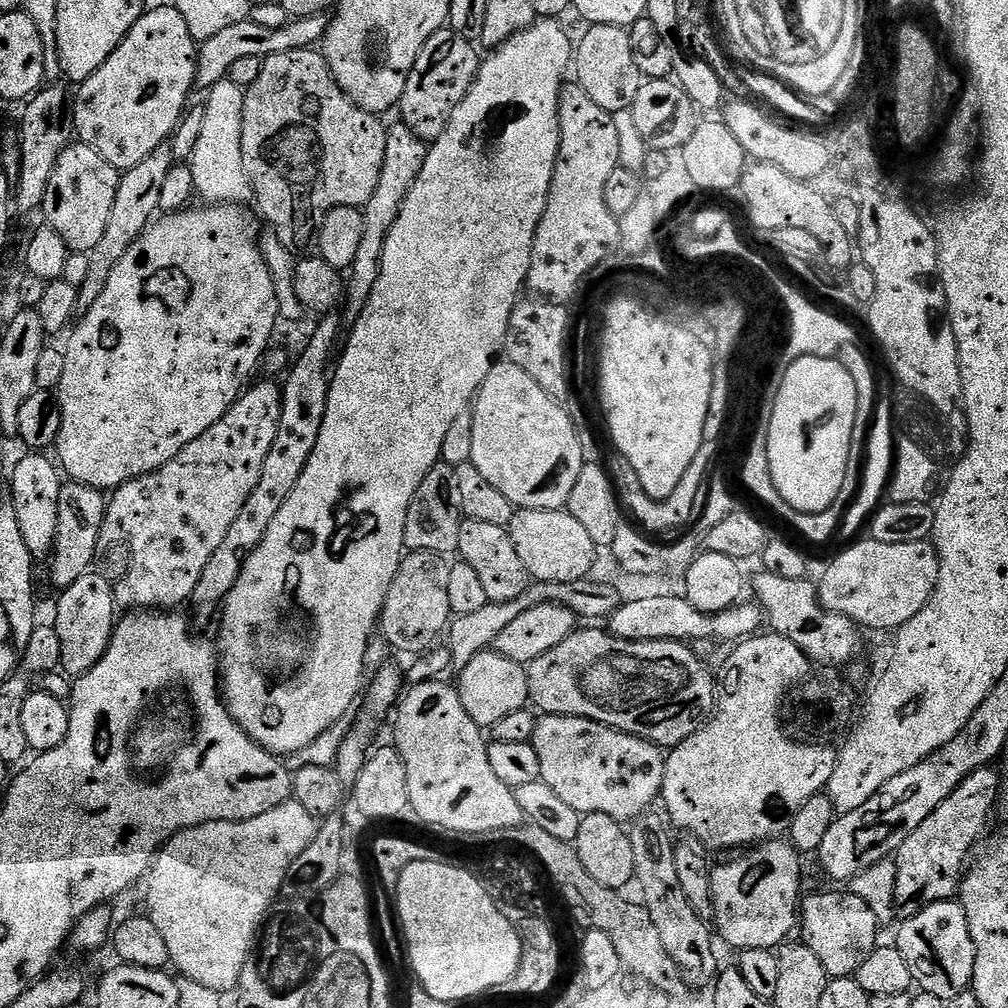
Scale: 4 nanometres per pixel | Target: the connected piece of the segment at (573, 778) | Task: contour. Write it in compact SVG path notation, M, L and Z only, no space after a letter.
M541 715L530 741L538 754L540 779L584 816L606 814L621 822L647 813L664 786L665 753L630 732L619 732L581 716Z

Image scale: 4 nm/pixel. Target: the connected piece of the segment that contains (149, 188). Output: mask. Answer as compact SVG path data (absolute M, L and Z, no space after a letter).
M167 143L158 146L158 150L150 154L150 158L142 158L138 166L127 169L121 175L118 194L114 194L114 207L111 208L110 218L106 221L106 231L102 233L98 246L94 246L90 253L90 278L86 278L84 285L79 288L78 306L81 313L88 312L90 306L94 306L98 298L102 298L102 290L106 290L106 282L110 282L110 274L114 266L118 266L122 254L126 254L126 250L130 250L130 246L134 246L134 242L138 242L141 234L157 219L160 212L158 198L162 195L162 186L170 175L173 163L172 145Z

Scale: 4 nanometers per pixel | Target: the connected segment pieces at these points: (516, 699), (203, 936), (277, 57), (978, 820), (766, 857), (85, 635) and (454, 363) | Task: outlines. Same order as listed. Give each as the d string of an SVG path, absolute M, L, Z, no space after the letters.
M489 650L478 654L464 668L459 669L460 684L458 691L462 698L462 706L466 706L466 714L474 718L474 722L481 730L495 729L498 722L502 722L510 714L521 711L529 703L528 698L528 674L525 665L506 659L495 650Z
M289 802L278 806L274 810L268 810L258 818L249 820L223 820L222 822L206 822L193 828L186 829L185 832L179 832L177 836L172 837L163 848L156 854L152 861L152 867L146 877L148 884L148 909L146 915L149 920L158 926L158 931L162 933L162 938L166 941L166 948L170 951L170 962L173 967L180 971L179 975L185 979L199 982L202 986L207 986L215 992L228 994L228 991L234 989L240 980L240 971L244 968L244 963L248 960L248 955L252 952L252 943L257 943L262 929L265 927L266 919L264 915L272 908L272 901L275 900L281 888L287 883L288 871L299 858L304 850L312 843L318 829L317 817L306 811L297 802Z
M315 47L303 48L302 50L290 50L286 54L274 54L264 60L262 74L258 74L258 82L251 84L244 93L244 105L242 106L242 162L246 166L248 180L252 183L252 194L255 207L259 215L266 221L275 236L282 241L287 248L299 250L308 248L317 243L320 235L320 227L335 208L358 208L363 209L364 205L374 198L374 190L378 187L378 176L382 174L382 162L386 158L386 138L388 128L383 124L381 117L374 112L362 110L357 104L340 89L340 83L336 81L336 75L330 70L323 51Z
M995 767L980 768L972 776L967 776L960 787L902 842L895 854L898 878L894 886L896 916L907 918L918 914L926 906L940 900L953 899L960 891L960 882L966 875L964 863L968 851L979 842L992 820L996 799L1000 796L1000 776Z
M780 838L759 845L755 852L756 856L732 860L712 871L717 935L739 951L777 949L798 924L801 853Z
M93 570L78 578L74 586L63 589L59 596L54 627L62 642L60 663L63 671L68 671L72 678L79 678L103 658L112 643L112 629L118 623L116 595L111 582L99 571Z
M556 18L537 19L532 27L523 28L518 34L499 44L491 54L485 55L472 89L466 94L466 98L462 98L458 110L454 110L446 130L439 138L431 141L426 166L422 166L418 182L414 182L410 194L406 194L406 202L402 204L398 222L394 222L386 238L378 282L374 284L366 310L362 310L360 317L351 325L352 333L349 336L347 333L346 343L339 353L326 402L326 418L322 418L322 434L318 434L318 446L314 446L314 454L310 454L310 462L306 462L306 470L302 470L298 486L294 486L290 498L286 498L282 510L278 510L278 518L270 522L266 538L262 538L254 554L246 558L242 574L238 574L238 582L234 582L234 590L230 590L222 605L218 659L224 702L233 722L257 746L265 748L277 758L287 758L296 751L302 751L320 734L330 730L353 711L365 683L368 646L377 635L386 594L390 594L394 574L398 574L400 561L406 555L404 531L410 502L418 486L422 486L426 474L430 474L435 464L441 463L442 446L450 426L460 414L469 411L482 382L486 382L486 374L490 374L493 364L504 352L510 318L522 299L520 288L522 292L528 282L534 234L546 210L550 182L554 178L554 166L560 149L560 91L566 83L564 75L567 72L569 75L574 64L574 40L568 37L567 30L560 23Z

